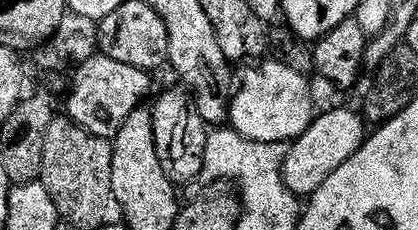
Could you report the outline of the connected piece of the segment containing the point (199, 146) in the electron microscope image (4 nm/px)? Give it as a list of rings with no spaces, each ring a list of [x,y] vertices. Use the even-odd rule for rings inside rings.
[[[186,88],[171,89],[159,97],[159,102],[153,105],[153,135],[157,143],[157,159],[161,159],[161,167],[165,167],[165,175],[176,183],[195,181],[203,170],[203,156],[209,126],[201,119],[195,98]]]

